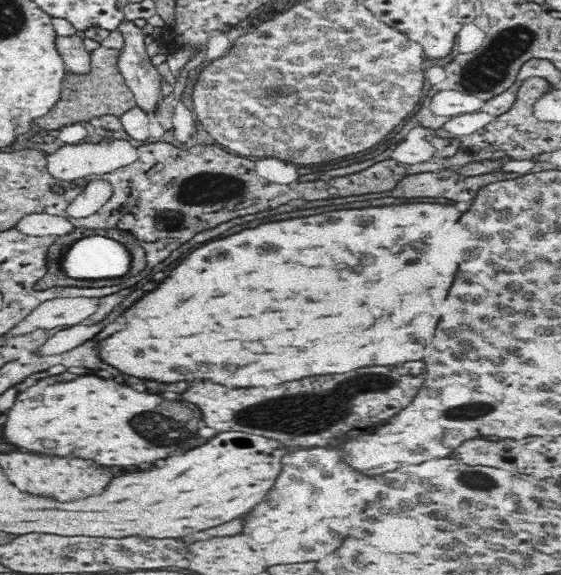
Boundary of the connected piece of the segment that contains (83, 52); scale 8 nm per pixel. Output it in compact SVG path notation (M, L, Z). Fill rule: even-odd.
M80 34L56 37L57 51L66 64L66 70L77 75L84 75L90 71L90 52L82 40Z

